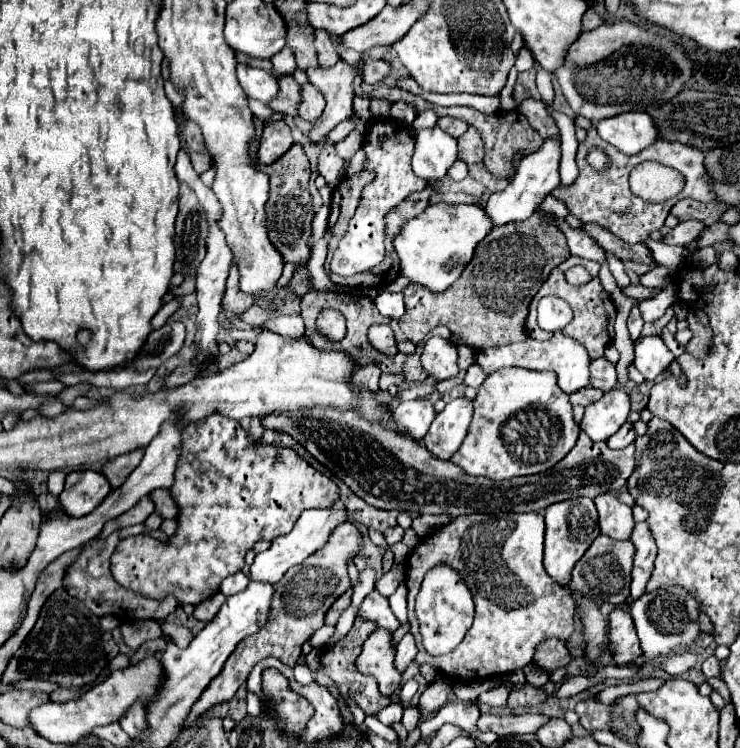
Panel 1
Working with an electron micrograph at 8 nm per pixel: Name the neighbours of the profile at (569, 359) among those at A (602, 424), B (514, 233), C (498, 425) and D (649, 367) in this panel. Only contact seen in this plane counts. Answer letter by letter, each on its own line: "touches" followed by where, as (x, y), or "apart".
A: apart
B: touches (502, 345)
C: touches (536, 370)
D: apart

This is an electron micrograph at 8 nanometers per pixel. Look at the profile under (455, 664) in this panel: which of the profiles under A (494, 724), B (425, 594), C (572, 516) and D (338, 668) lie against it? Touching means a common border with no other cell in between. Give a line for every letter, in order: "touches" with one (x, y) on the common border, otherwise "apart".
A: apart
B: touches (419, 621)
C: touches (542, 555)
D: apart

